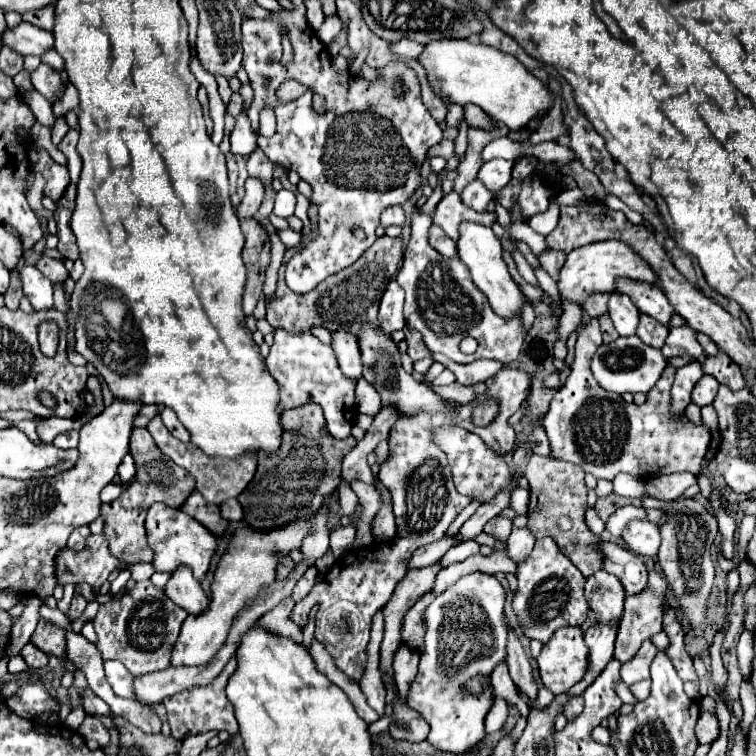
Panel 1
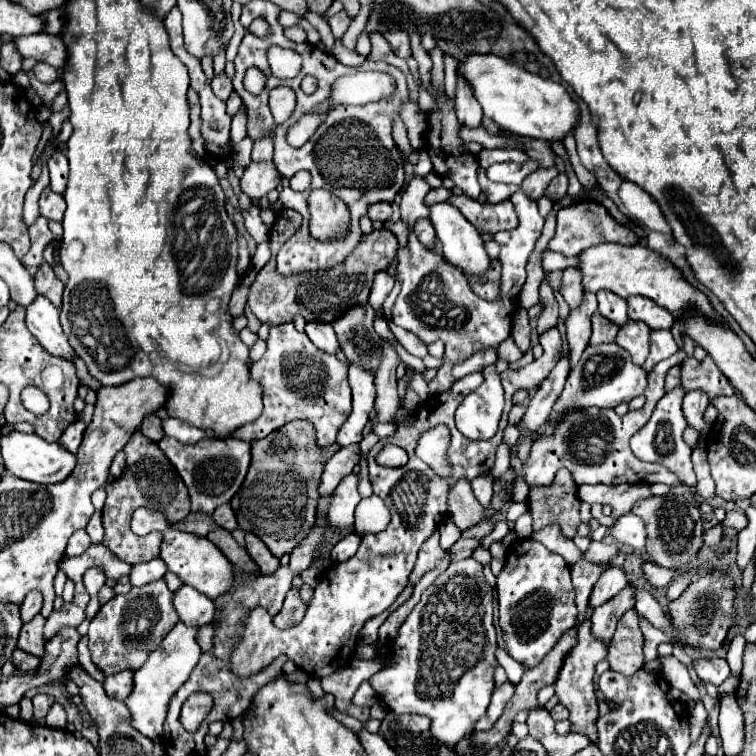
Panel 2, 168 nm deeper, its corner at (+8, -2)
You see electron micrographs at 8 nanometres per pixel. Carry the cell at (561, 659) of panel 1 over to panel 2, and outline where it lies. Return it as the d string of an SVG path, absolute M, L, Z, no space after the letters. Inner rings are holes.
M588 620L584 624L578 626L578 644L572 648L572 652L568 654L568 658L564 660L564 666L558 674L558 680L554 684L556 688L556 696L560 698L560 702L570 710L570 732L580 732L584 736L590 738L592 744L596 744L598 736L596 736L596 718L598 718L598 704L596 704L596 696L594 696L594 666L604 660L608 656L608 644L604 644L602 640L596 640L596 636L592 636L592 632L588 630Z

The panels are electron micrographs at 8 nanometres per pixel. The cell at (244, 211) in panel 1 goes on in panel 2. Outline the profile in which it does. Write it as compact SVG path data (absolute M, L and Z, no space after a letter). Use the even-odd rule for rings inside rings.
M250 162L240 178L240 188L250 198L262 198L280 184L280 174L272 162Z

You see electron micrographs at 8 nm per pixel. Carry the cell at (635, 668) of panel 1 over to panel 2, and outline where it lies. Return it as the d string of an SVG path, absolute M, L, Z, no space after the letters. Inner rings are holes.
M710 570L708 574L700 576L698 580L694 580L680 598L676 598L674 602L668 604L668 618L670 624L674 628L674 632L666 634L656 630L652 624L648 624L648 620L644 620L644 616L638 614L640 620L640 630L644 634L644 656L646 660L654 660L658 658L658 644L662 642L680 642L680 644L688 644L694 648L704 648L704 650L718 650L726 636L728 630L734 626L736 622L736 608L734 608L734 580L718 570Z

